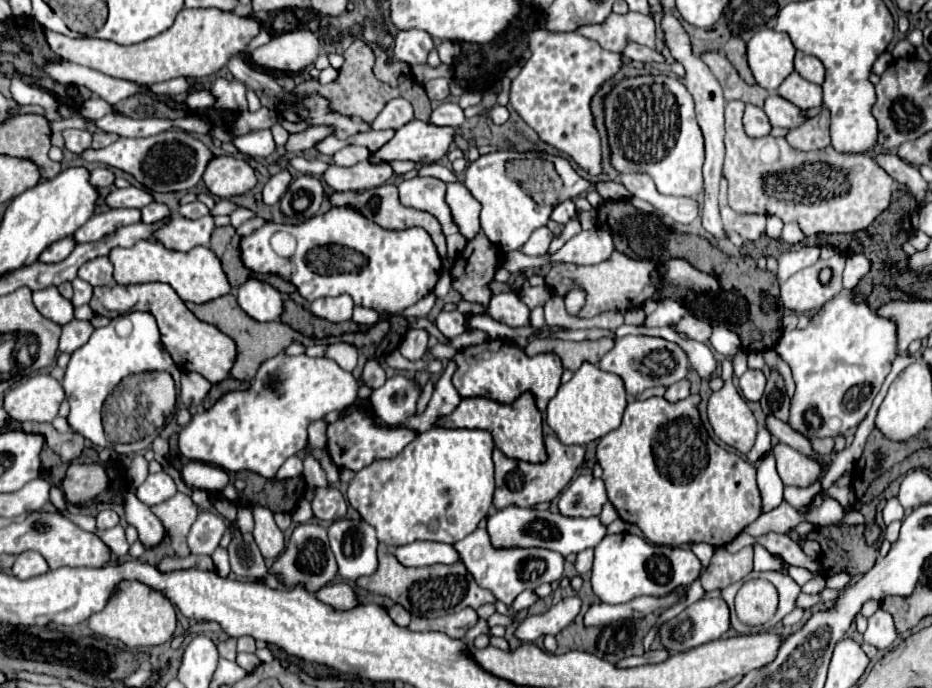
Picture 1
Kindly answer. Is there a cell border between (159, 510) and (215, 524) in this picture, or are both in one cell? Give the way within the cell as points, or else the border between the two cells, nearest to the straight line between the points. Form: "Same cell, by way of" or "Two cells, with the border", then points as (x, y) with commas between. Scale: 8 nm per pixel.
Two cells, with the border (190, 554), (187, 537), (189, 536), (193, 523), (195, 523), (197, 517), (199, 516), (200, 510)

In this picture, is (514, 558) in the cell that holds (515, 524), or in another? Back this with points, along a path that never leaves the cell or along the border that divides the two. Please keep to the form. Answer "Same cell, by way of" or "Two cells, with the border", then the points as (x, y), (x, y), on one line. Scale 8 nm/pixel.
Two cells, with the border (486, 527), (490, 542), (494, 548), (538, 547), (550, 549), (566, 557)

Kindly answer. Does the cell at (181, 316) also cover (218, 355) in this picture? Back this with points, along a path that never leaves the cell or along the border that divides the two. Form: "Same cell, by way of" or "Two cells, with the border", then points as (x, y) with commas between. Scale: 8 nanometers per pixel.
Same cell, by way of (191, 345)

